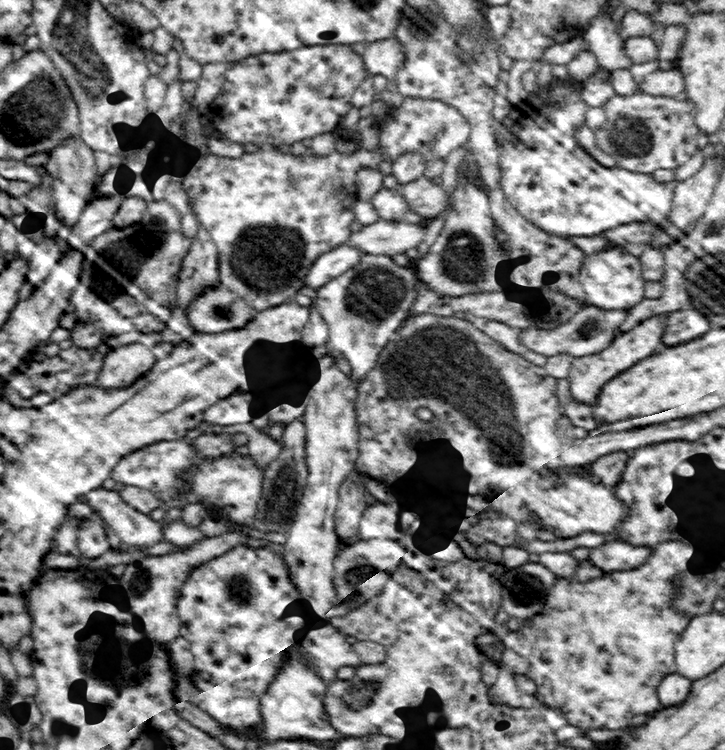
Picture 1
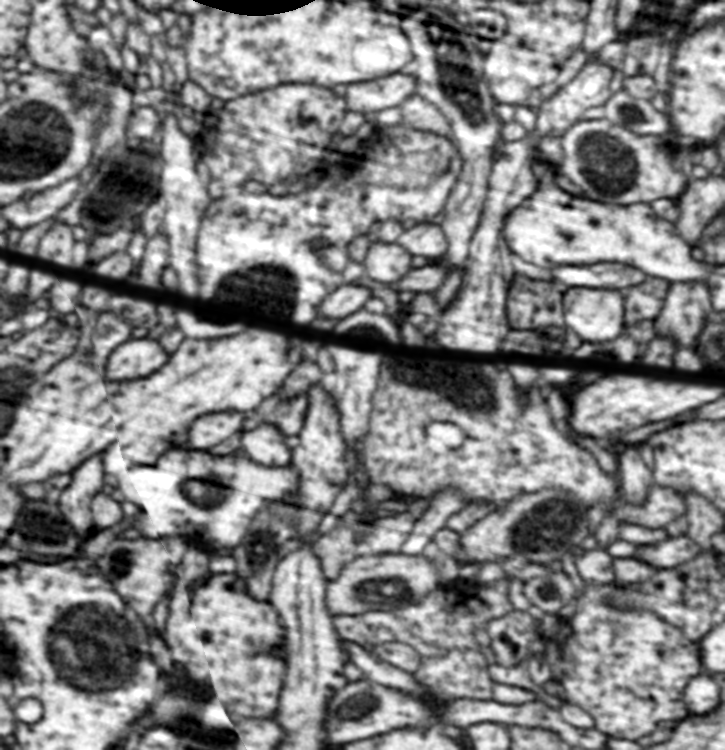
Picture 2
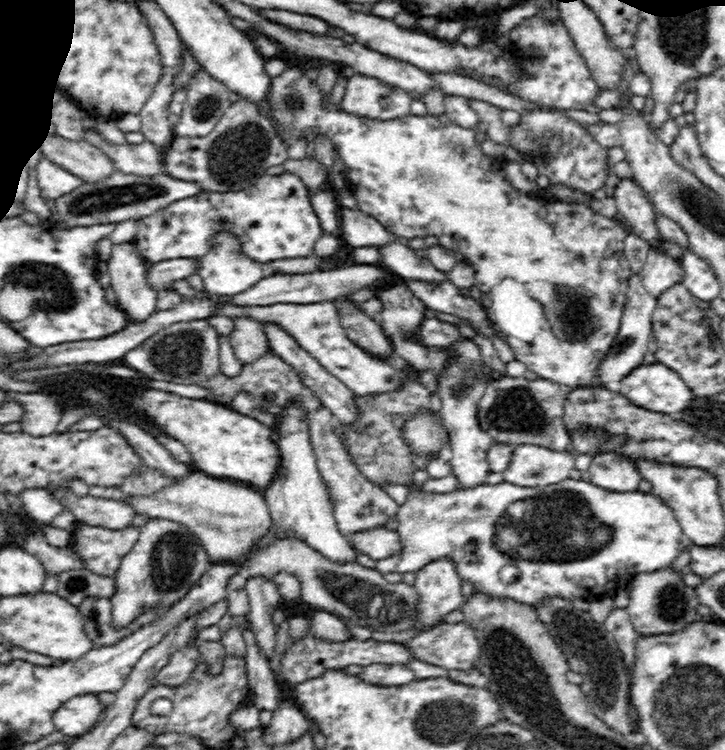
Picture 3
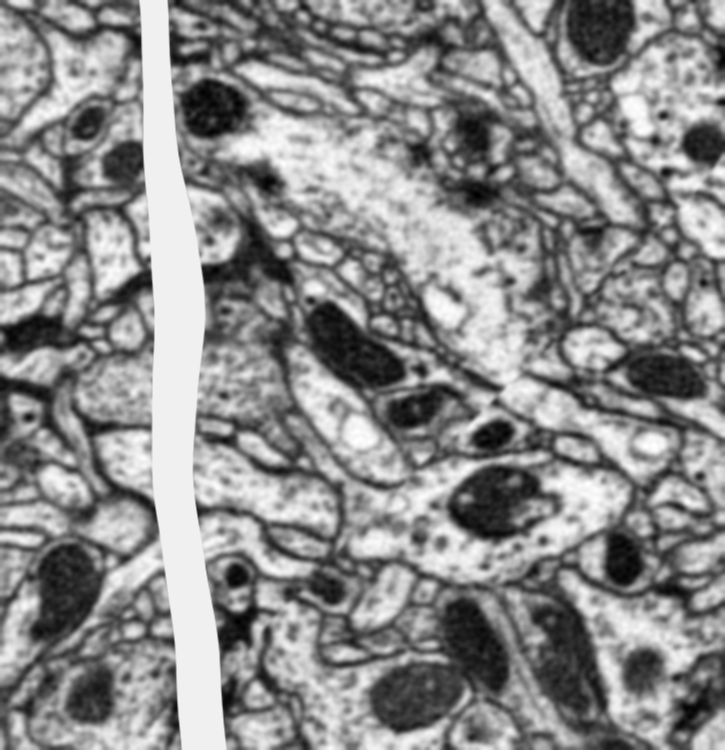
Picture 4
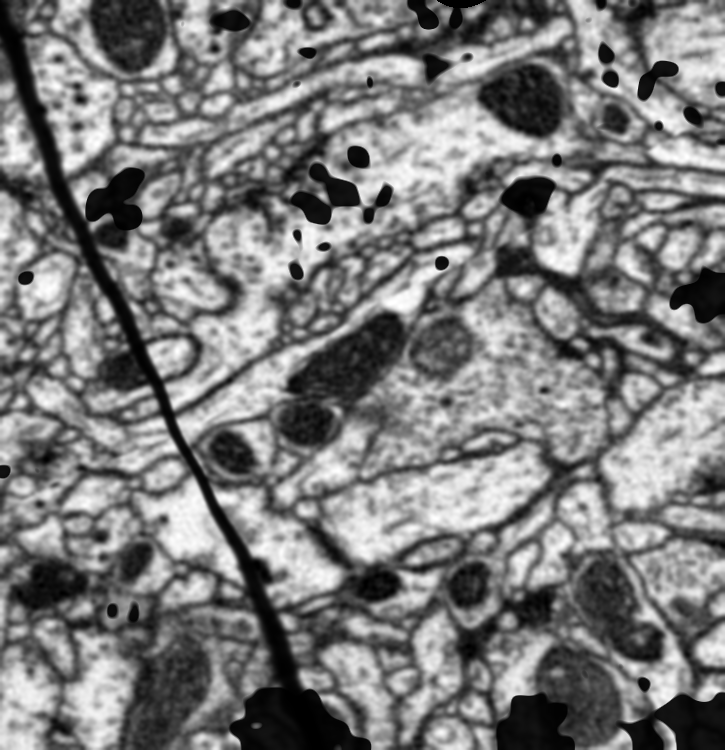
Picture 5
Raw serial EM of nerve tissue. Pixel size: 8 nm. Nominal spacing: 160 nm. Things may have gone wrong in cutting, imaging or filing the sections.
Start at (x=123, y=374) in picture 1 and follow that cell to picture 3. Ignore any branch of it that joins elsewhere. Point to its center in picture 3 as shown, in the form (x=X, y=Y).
(x=664, y=391)

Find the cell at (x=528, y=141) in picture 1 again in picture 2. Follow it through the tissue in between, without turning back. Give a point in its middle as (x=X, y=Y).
(x=552, y=229)

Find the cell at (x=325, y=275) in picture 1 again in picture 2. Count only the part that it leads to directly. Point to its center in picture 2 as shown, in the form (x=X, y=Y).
(x=348, y=298)

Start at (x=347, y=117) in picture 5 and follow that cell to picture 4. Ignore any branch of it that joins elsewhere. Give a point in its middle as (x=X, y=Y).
(x=262, y=75)

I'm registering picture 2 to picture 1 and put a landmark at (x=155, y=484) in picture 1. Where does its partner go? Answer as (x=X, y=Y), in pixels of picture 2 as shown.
(x=149, y=494)

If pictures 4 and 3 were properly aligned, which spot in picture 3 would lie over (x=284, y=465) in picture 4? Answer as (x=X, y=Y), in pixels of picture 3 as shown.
(x=355, y=470)

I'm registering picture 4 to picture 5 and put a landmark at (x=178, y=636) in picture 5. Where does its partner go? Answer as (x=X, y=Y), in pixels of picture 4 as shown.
(x=572, y=628)

